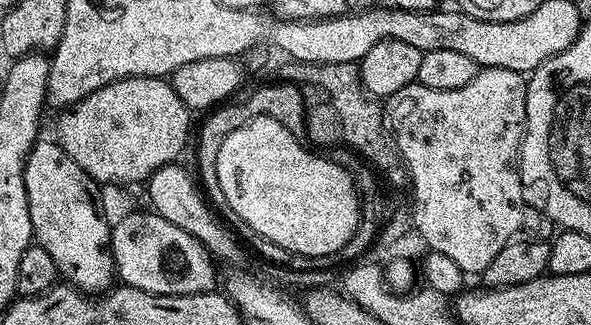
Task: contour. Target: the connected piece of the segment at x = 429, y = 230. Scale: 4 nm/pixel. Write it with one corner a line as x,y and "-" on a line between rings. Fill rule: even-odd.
481,67
466,86
458,86
458,90
430,90
426,86
415,82
402,86
402,90
394,90
383,101
384,119
386,127
390,133
390,139
396,146
396,154
402,161
403,171
408,171
408,176
412,179
412,216
410,224
422,239
428,243
427,247
438,254
446,254
446,258
451,258
455,264
466,274
483,274
486,266
490,266
491,260
498,255
498,250
506,246
512,240
521,235
520,232
534,217
533,209
526,202
522,182
520,181
520,170
518,161
520,158
520,143
524,137
524,124
526,118
526,94
528,93
528,81
525,73
515,72
500,68

